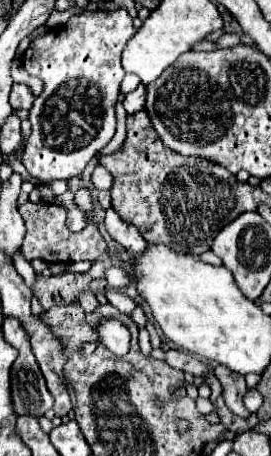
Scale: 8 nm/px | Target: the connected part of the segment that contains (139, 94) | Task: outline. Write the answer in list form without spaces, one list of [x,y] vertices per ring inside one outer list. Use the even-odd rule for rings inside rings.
[[[138,85],[132,93],[128,93],[126,97],[124,97],[124,109],[132,115],[132,113],[136,113],[136,111],[140,111],[140,109],[144,109],[144,103],[146,103],[146,87],[144,85]]]

